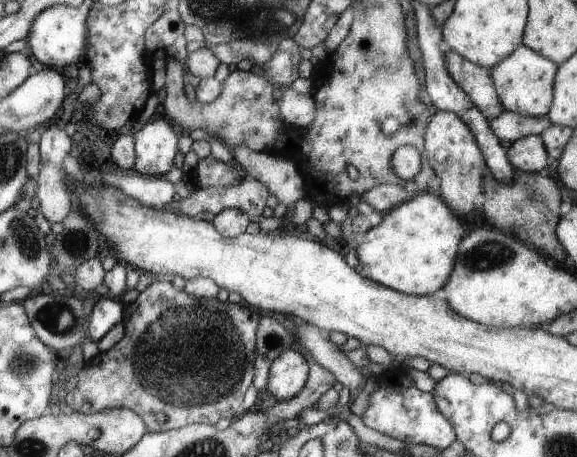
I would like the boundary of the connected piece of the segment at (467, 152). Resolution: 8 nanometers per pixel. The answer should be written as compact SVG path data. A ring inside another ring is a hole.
M438 111L430 120L425 140L424 152L430 156L433 168L442 181L440 182L442 199L450 209L458 212L458 215L466 215L474 208L474 198L483 192L484 177L491 173L472 130L456 113Z

